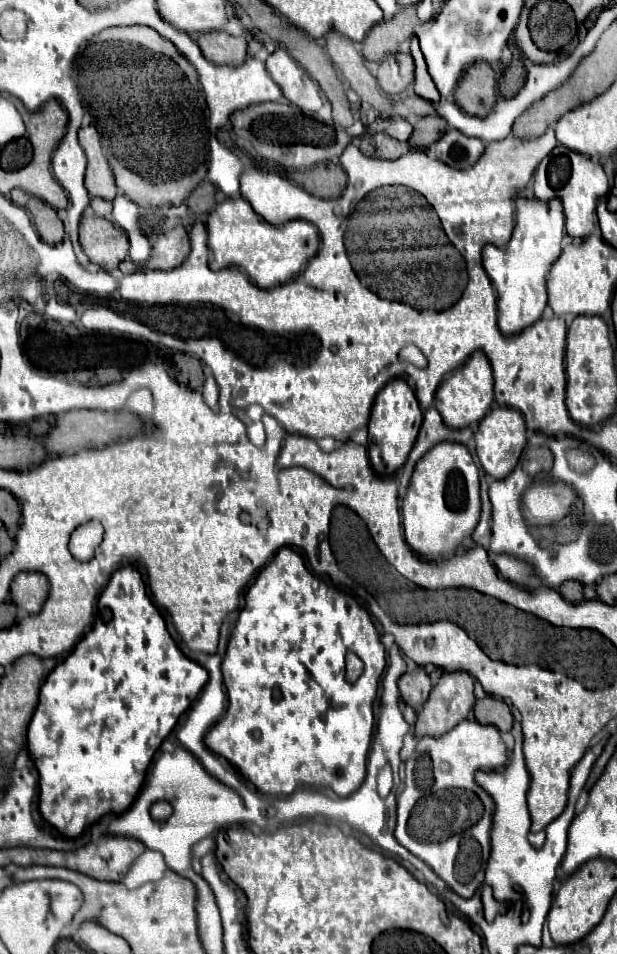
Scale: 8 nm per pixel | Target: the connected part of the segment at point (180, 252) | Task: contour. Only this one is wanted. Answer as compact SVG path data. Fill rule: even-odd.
M183 226L169 234L161 234L153 246L153 256L147 262L151 270L173 270L189 256L189 236Z

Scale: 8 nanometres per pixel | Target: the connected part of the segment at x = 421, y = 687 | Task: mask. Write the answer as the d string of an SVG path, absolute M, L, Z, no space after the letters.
M415 668L411 674L403 674L399 680L399 690L401 690L401 700L411 706L415 712L421 710L421 704L427 702L429 692L431 692L431 680L425 670Z

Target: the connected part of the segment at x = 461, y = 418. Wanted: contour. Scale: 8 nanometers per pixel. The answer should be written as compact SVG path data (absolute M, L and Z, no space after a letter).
M475 352L459 370L455 370L437 390L435 408L443 416L445 426L461 430L479 422L493 404L493 374L491 364L487 362L483 352Z

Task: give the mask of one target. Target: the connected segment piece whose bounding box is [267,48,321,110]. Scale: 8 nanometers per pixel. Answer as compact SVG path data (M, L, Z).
M277 48L267 58L267 72L275 80L275 84L281 88L283 96L303 108L303 110L319 110L321 108L321 96L319 86L305 86L305 80L309 74L287 54L285 48Z

